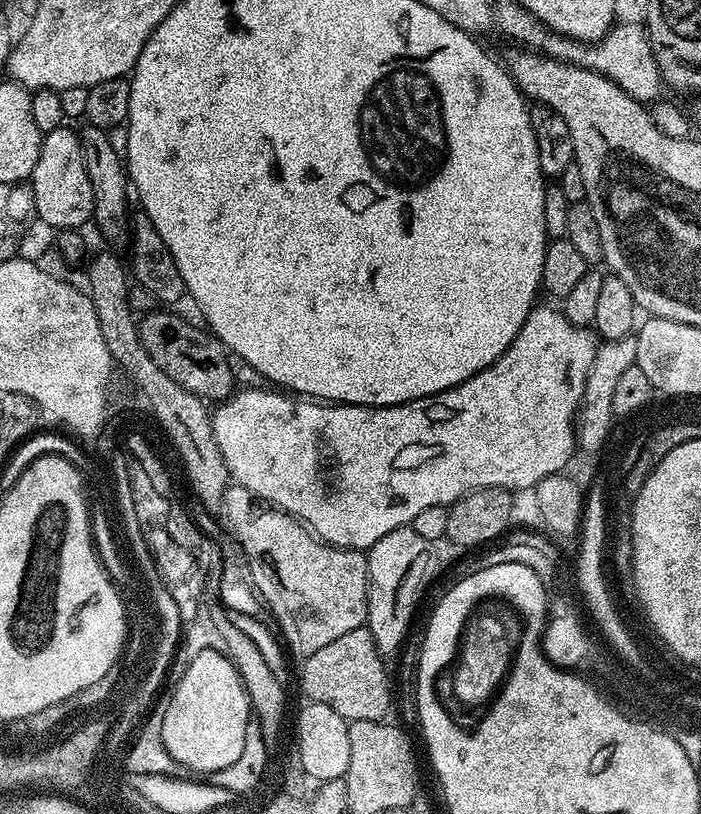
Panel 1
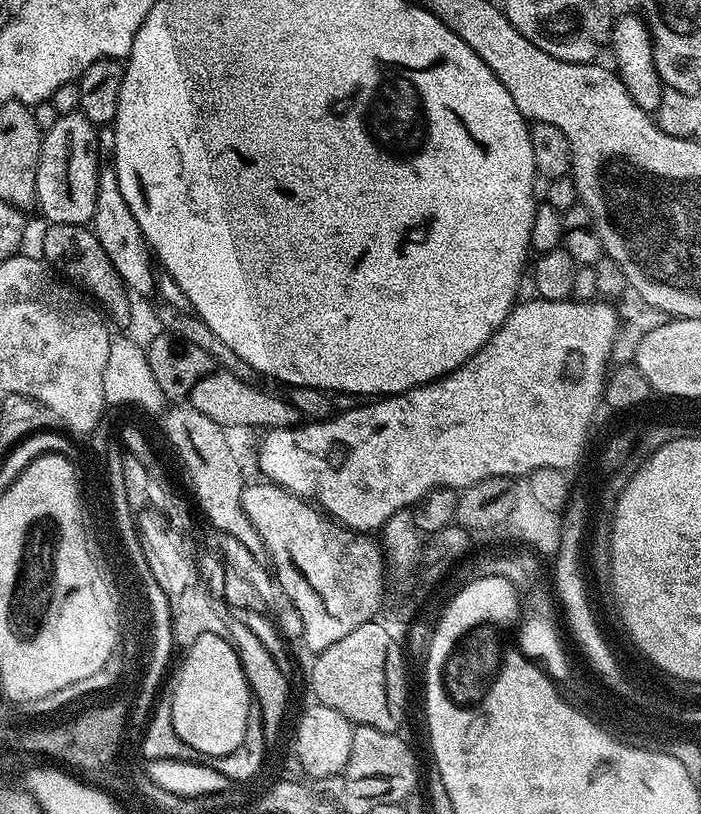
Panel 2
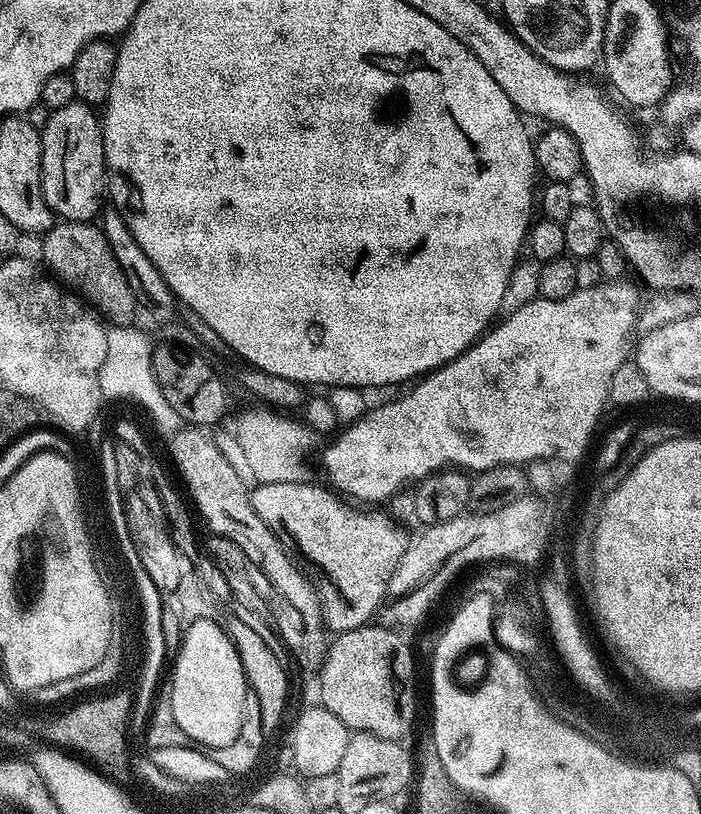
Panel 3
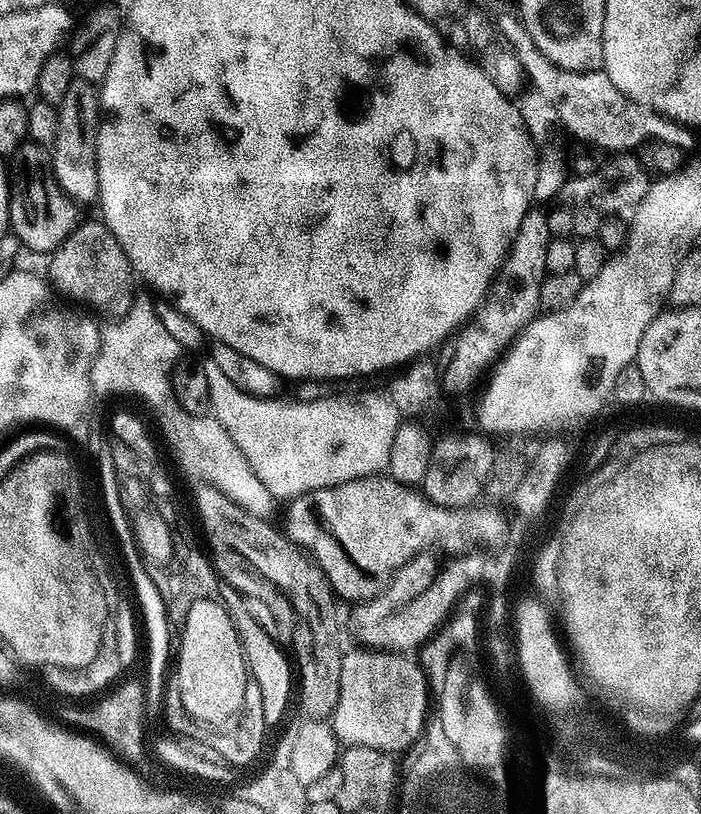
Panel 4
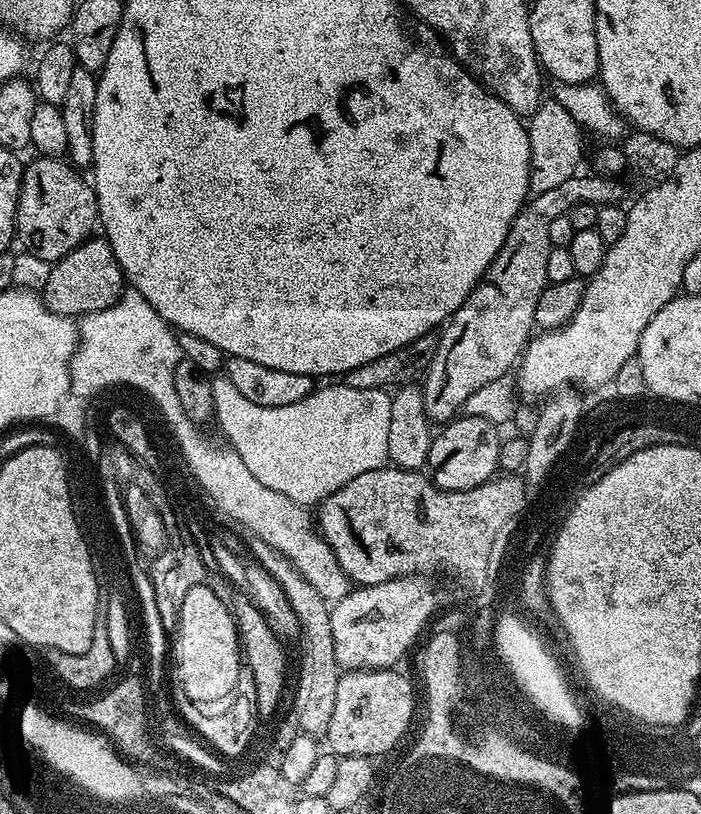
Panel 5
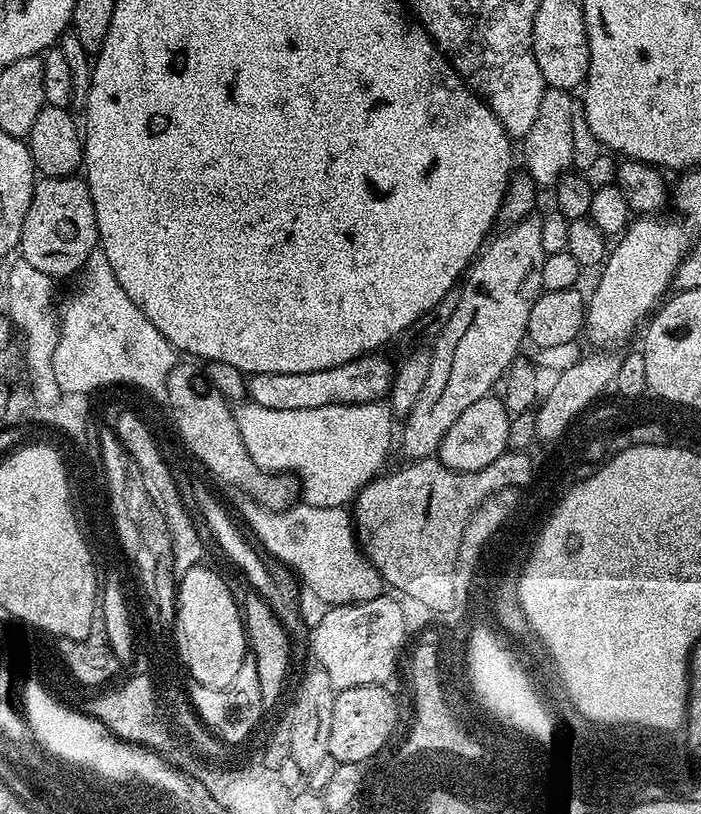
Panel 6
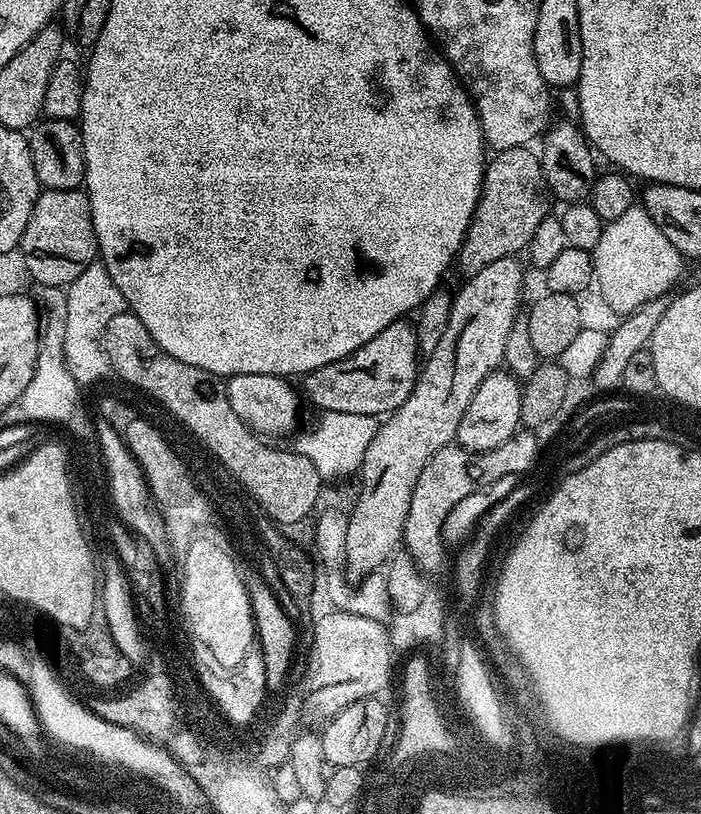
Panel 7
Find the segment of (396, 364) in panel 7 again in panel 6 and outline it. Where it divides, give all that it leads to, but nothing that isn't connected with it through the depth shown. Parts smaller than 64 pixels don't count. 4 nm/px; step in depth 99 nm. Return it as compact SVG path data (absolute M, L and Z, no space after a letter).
M369 354L360 356L357 360L346 362L342 366L334 366L330 370L314 370L302 374L266 374L254 372L246 380L246 396L249 401L256 403L266 410L309 410L331 404L362 404L383 401L392 391L392 378L394 375L393 361L388 361L384 354Z

